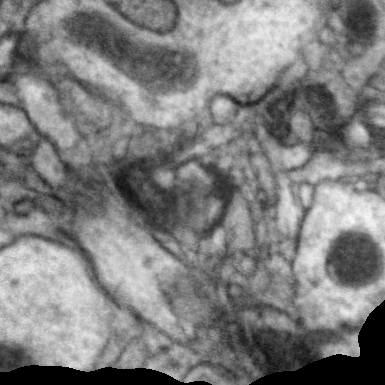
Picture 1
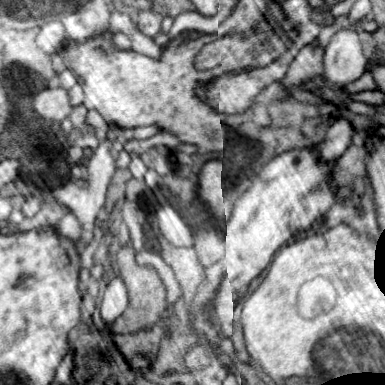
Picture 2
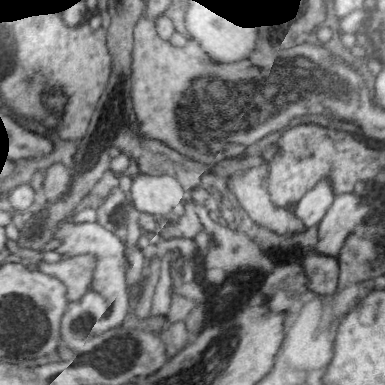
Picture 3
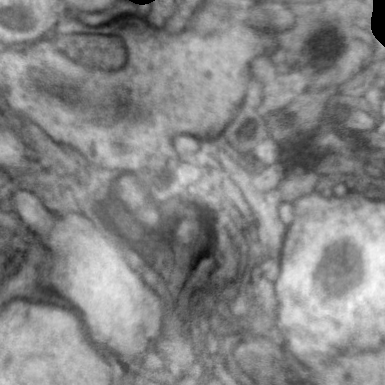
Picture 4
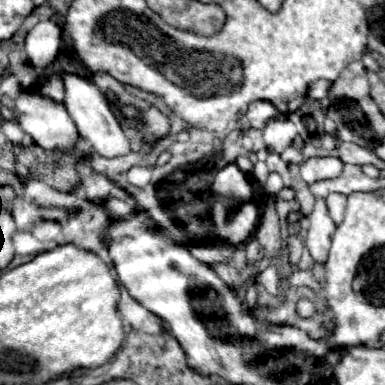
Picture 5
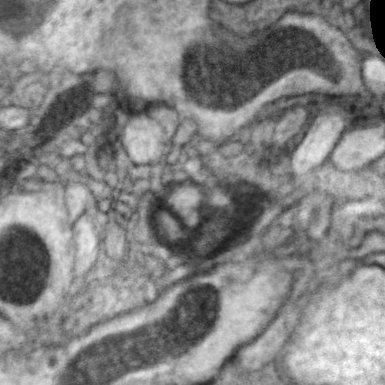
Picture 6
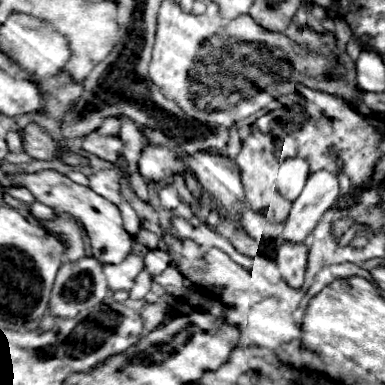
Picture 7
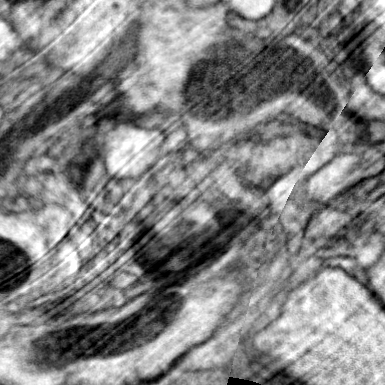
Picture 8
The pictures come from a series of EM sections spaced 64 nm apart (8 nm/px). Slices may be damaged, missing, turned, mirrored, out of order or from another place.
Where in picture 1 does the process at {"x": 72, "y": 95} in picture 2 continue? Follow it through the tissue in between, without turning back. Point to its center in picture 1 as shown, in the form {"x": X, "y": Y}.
{"x": 294, "y": 73}

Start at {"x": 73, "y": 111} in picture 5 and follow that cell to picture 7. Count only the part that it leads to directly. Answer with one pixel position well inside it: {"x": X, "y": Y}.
{"x": 291, "y": 178}

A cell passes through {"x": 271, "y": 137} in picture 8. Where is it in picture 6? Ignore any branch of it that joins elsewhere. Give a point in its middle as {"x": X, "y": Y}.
{"x": 292, "y": 121}

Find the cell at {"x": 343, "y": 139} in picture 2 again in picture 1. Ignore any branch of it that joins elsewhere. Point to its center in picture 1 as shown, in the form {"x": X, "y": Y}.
{"x": 45, "y": 162}

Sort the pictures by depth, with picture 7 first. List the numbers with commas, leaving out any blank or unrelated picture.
7, 3, 8, 6, 5, 1, 4, 2

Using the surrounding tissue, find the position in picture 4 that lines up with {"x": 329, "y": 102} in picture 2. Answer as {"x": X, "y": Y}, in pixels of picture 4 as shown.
{"x": 25, "y": 172}

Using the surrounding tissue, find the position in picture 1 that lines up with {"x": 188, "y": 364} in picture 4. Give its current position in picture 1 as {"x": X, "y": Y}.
{"x": 203, "y": 327}

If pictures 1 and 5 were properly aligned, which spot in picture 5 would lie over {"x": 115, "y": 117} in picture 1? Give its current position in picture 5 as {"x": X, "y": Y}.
{"x": 162, "y": 123}

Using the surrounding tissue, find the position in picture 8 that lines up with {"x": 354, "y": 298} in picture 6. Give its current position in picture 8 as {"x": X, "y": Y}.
{"x": 319, "y": 296}

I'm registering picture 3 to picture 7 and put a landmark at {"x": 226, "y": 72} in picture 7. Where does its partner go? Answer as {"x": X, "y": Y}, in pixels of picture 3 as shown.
{"x": 226, "y": 107}

